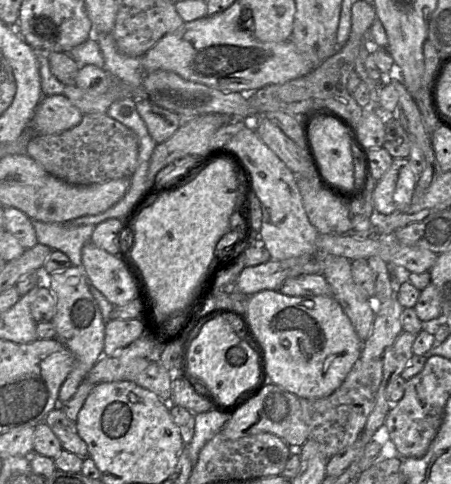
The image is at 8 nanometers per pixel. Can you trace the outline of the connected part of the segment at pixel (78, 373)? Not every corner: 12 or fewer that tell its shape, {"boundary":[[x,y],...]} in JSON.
{"boundary":[[83,266],[44,277],[51,322],[74,356],[70,400],[103,355],[105,320]]}

